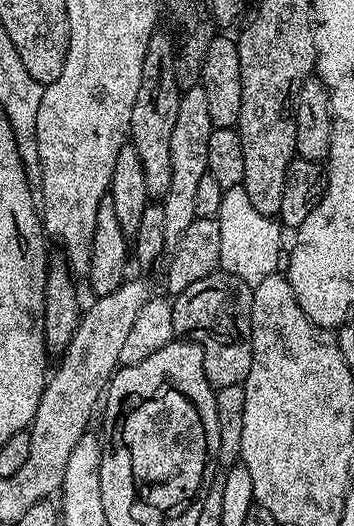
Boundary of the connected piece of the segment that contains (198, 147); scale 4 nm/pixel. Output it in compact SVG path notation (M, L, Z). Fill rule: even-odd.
M201 86L186 89L179 97L177 106L177 123L173 126L173 139L169 141L169 155L173 157L173 178L169 181L169 190L161 197L165 210L165 234L168 241L175 242L189 227L189 222L196 220L193 210L194 195L201 178L209 175L209 134L211 133L209 118L209 101L205 98L205 90Z

